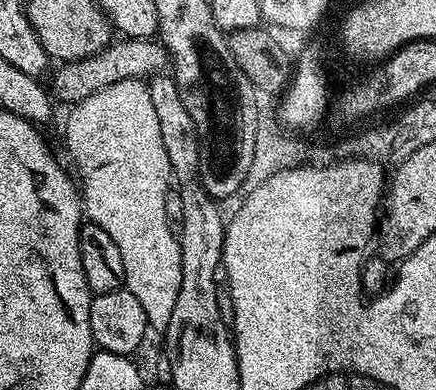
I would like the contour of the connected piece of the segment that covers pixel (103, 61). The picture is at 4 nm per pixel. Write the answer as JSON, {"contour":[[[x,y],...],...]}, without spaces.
{"contour":[[[117,37],[108,47],[91,57],[83,57],[77,63],[61,63],[53,75],[51,91],[65,105],[72,105],[91,97],[91,93],[99,93],[99,89],[107,89],[107,85],[115,85],[128,79],[148,80],[150,77],[162,74],[170,66],[171,60],[165,51],[165,46],[156,38],[127,39]]]}

